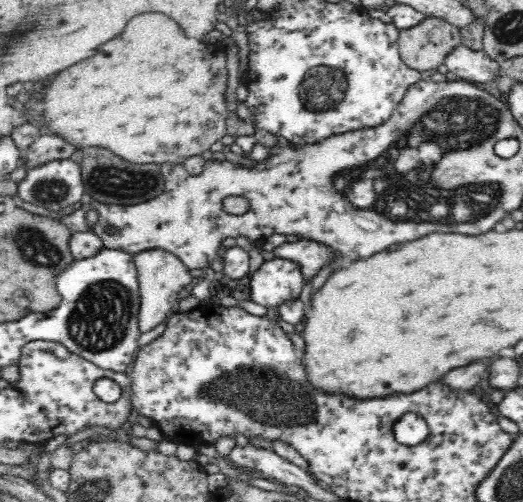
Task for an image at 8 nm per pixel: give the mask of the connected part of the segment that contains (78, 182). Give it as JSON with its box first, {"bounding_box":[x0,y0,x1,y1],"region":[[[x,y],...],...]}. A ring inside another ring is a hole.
{"bounding_box":[16,158,84,213],"region":[[[63,158],[29,168],[26,172],[26,177],[18,183],[16,195],[19,199],[58,213],[69,211],[79,205],[81,196],[84,194],[80,164],[69,158]]]}

